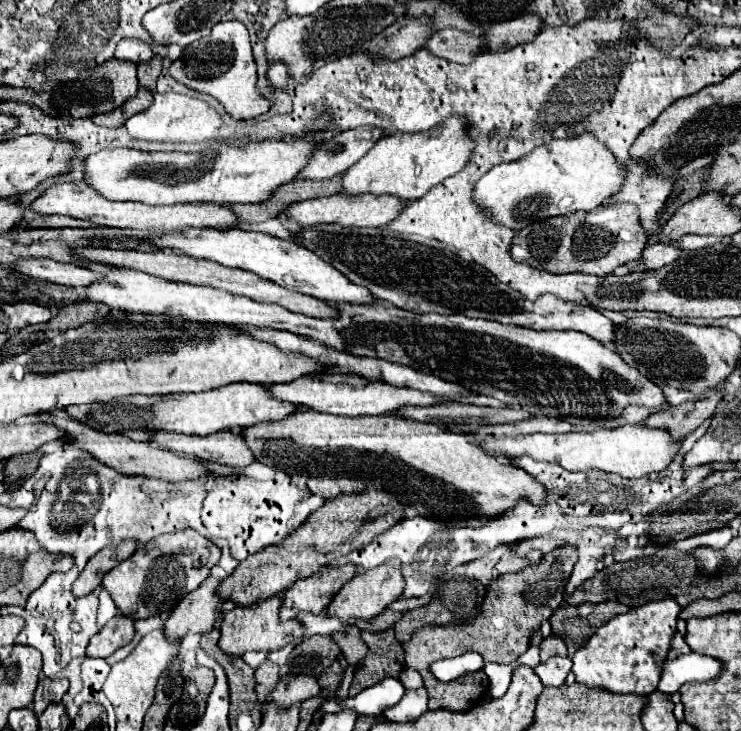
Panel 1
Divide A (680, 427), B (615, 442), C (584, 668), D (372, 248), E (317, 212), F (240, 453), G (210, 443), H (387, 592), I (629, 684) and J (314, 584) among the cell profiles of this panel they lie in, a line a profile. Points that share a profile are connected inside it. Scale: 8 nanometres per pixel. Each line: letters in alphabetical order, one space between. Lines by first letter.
A
B
C I
D
E
F G
H
J

